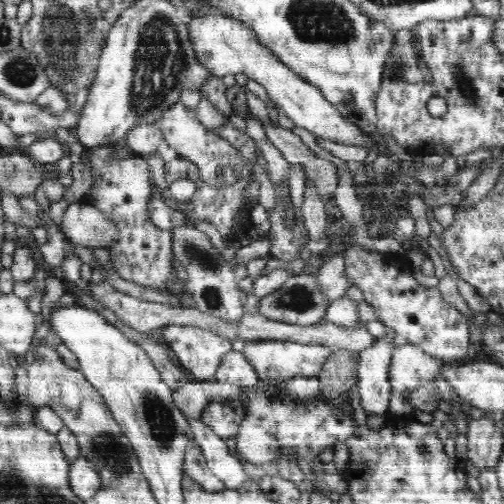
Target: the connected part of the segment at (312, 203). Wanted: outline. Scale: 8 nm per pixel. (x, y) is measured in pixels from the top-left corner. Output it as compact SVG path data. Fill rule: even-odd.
M305 187L304 203L301 209L301 216L307 234L308 240L320 241L326 238L326 229L328 218L326 217L326 208L321 196L316 193L314 187Z

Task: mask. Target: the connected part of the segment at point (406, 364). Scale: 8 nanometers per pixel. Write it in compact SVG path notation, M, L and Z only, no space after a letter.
M402 341L394 349L388 378L394 392L406 398L420 386L429 386L446 363L414 344Z

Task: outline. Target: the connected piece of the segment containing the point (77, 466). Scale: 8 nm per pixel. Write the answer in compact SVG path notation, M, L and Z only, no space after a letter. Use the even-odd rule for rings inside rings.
M80 454L71 464L68 480L71 490L84 502L94 498L101 486L98 471L90 465L88 457Z

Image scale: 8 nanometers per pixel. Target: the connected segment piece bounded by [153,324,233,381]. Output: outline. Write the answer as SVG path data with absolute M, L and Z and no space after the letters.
M171 324L153 334L171 349L177 363L188 372L191 380L194 381L209 381L214 378L223 357L233 351L229 338L196 326Z

